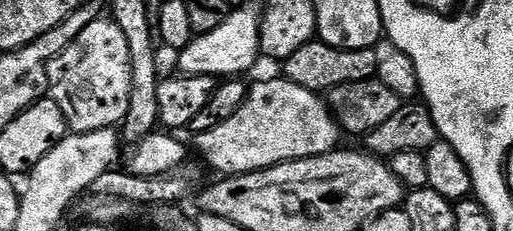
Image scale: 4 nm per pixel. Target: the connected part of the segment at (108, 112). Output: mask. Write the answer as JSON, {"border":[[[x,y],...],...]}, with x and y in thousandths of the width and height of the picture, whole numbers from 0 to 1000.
{"border":[[[195,78],[173,95],[173,113],[158,130],[152,165],[109,260],[92,277],[92,377],[97,429],[107,433],[111,459],[119,459],[119,494],[127,494],[127,528],[140,576],[205,563],[238,541],[251,476],[255,290],[251,182],[244,182],[236,113],[228,113],[216,78]]]}

